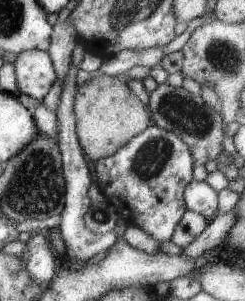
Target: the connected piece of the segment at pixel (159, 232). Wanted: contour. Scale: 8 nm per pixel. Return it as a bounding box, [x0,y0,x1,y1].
[94,125,196,249]

